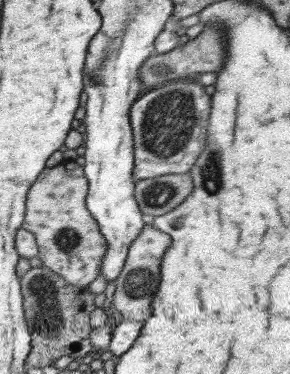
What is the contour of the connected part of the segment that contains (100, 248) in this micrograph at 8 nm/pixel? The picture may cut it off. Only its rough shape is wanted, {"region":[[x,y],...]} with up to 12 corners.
{"region":[[84,166],[47,167],[22,229],[43,266],[87,289],[109,244]]}

